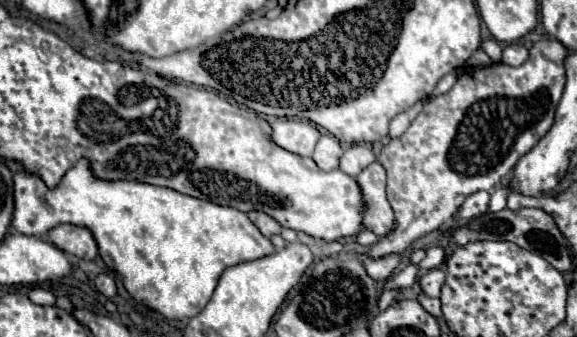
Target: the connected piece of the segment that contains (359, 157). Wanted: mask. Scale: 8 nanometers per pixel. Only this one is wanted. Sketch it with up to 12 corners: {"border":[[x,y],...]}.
{"border":[[350,146],[340,170],[358,176],[376,156],[368,146]]}

